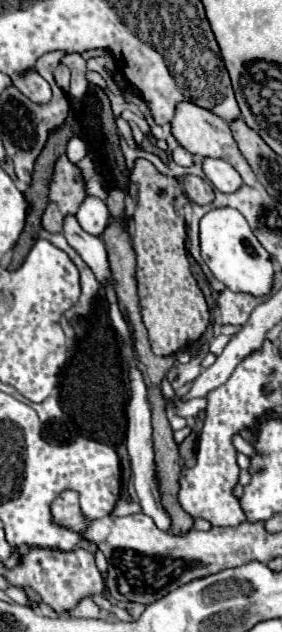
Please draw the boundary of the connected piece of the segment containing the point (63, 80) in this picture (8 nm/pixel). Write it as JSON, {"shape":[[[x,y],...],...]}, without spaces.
{"shape":[[[59,64],[57,66],[57,70],[55,70],[55,82],[57,82],[57,86],[63,90],[63,92],[69,92],[69,68],[67,66],[63,66],[63,64]]]}

